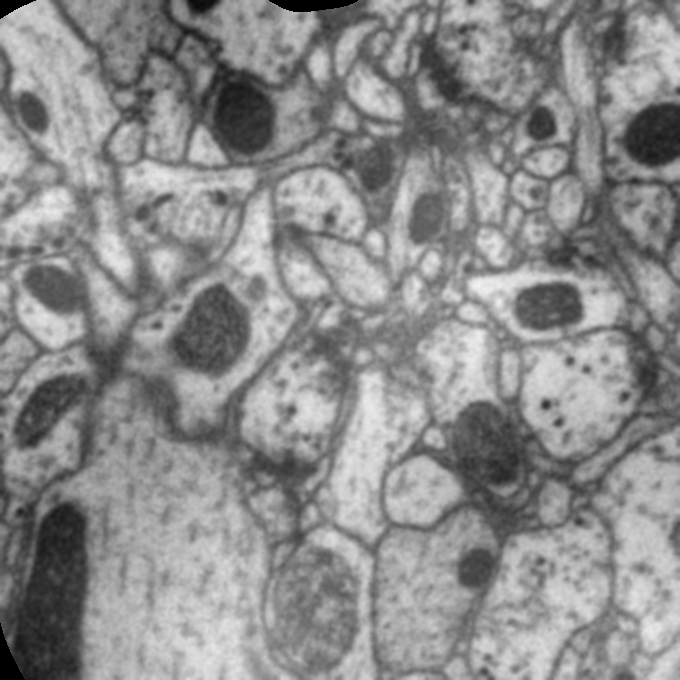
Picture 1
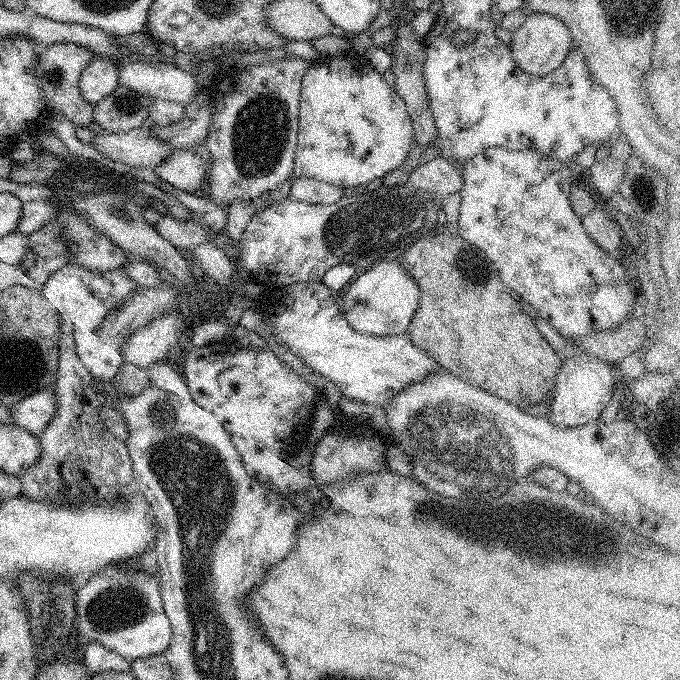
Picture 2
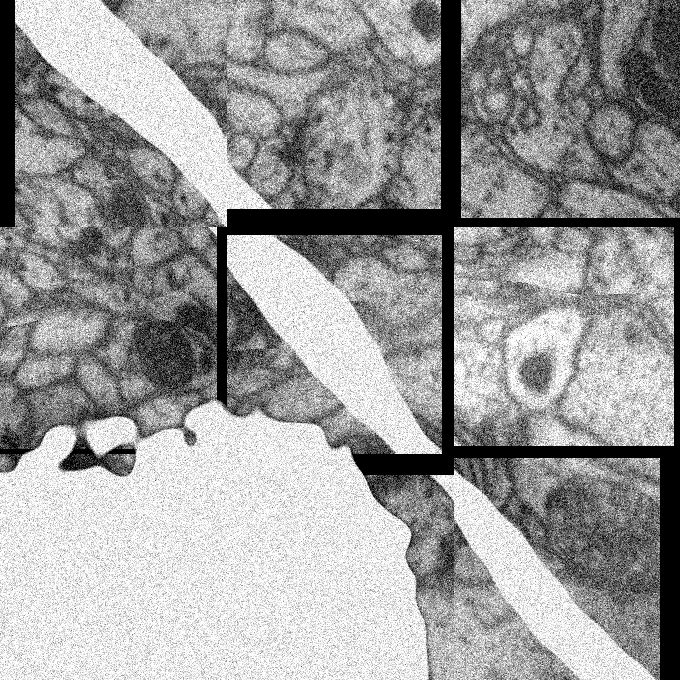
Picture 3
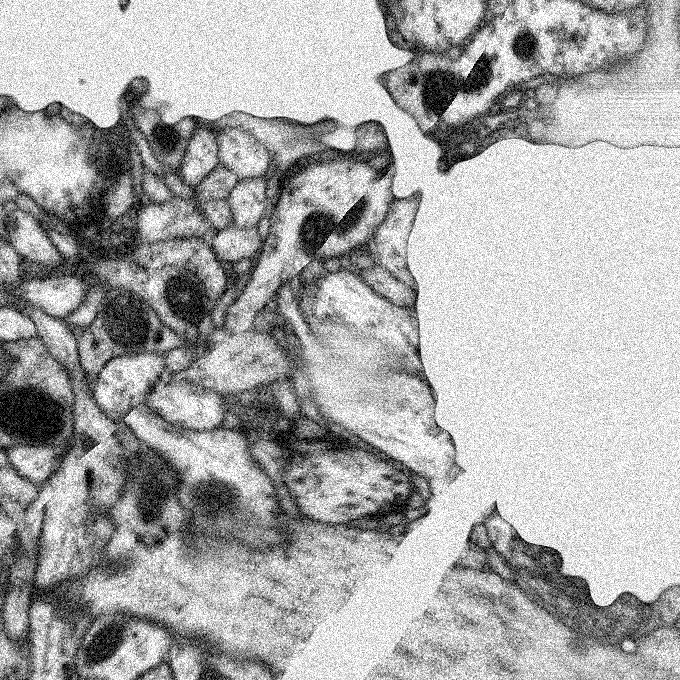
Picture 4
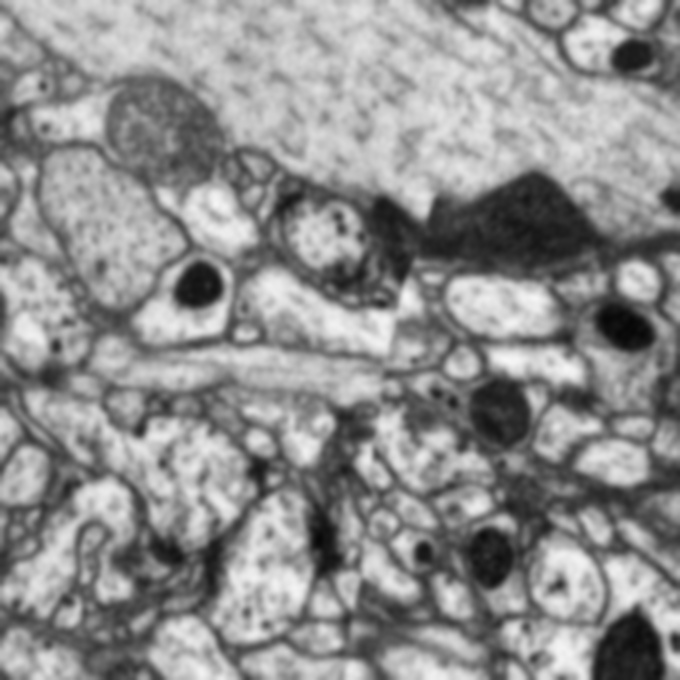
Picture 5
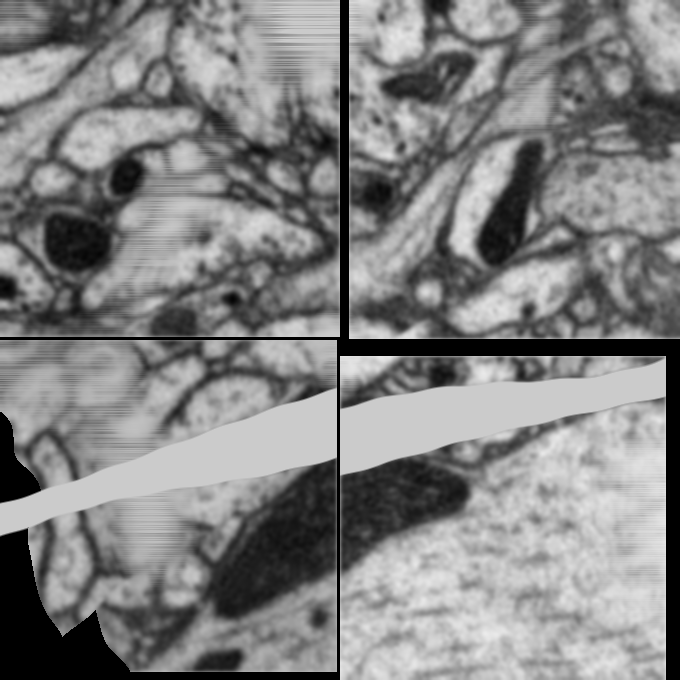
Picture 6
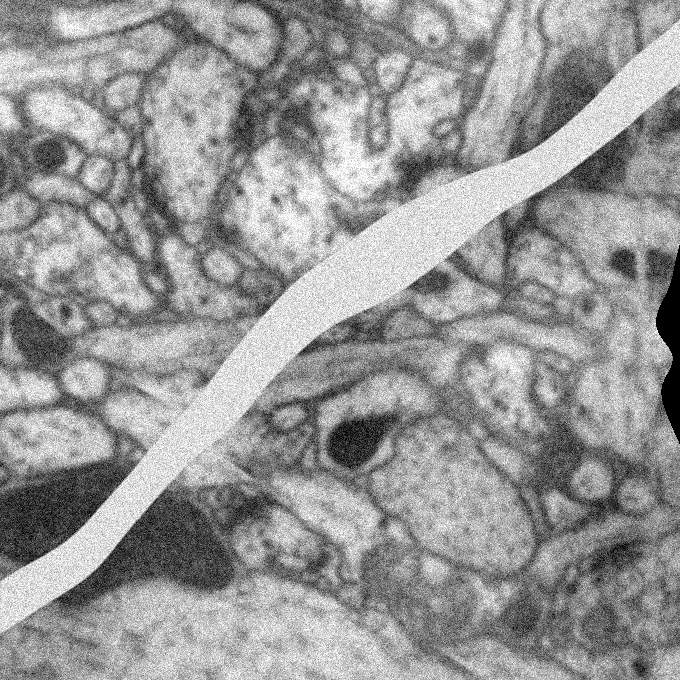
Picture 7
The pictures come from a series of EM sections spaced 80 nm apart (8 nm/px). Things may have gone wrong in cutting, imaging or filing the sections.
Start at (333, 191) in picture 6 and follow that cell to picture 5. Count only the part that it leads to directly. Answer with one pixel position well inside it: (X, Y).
(258, 442)

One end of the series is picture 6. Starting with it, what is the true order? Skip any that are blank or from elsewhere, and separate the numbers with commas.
6, 7, 5, 3, 4, 1, 2

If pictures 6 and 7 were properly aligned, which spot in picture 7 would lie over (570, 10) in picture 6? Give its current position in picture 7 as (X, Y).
(541, 303)

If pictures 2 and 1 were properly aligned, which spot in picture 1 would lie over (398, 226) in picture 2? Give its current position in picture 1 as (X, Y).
(492, 479)

